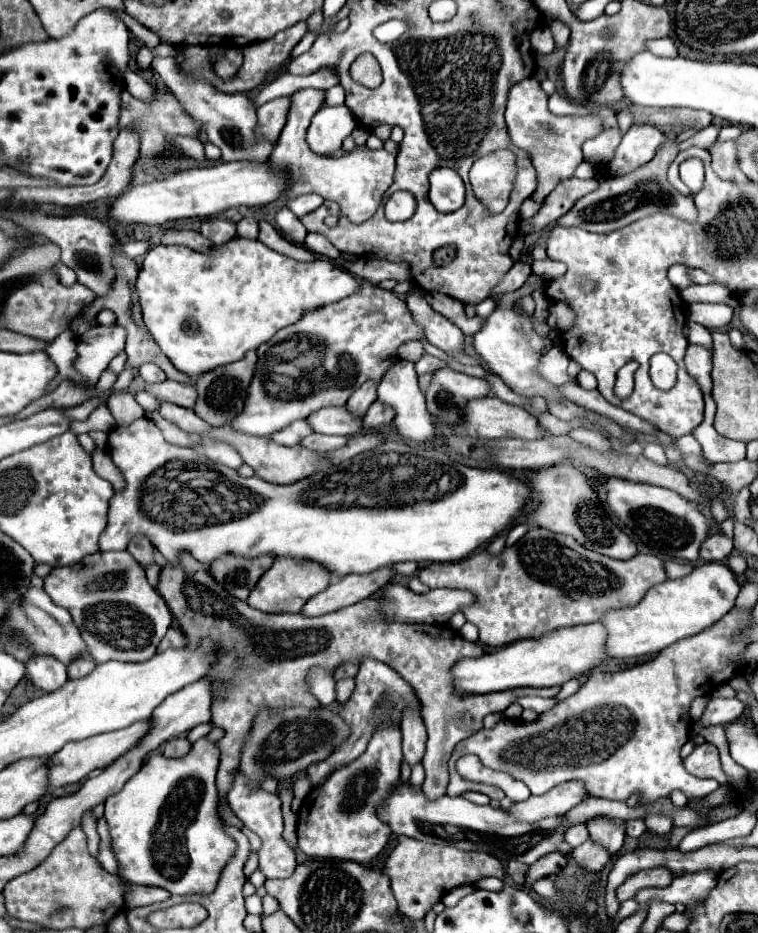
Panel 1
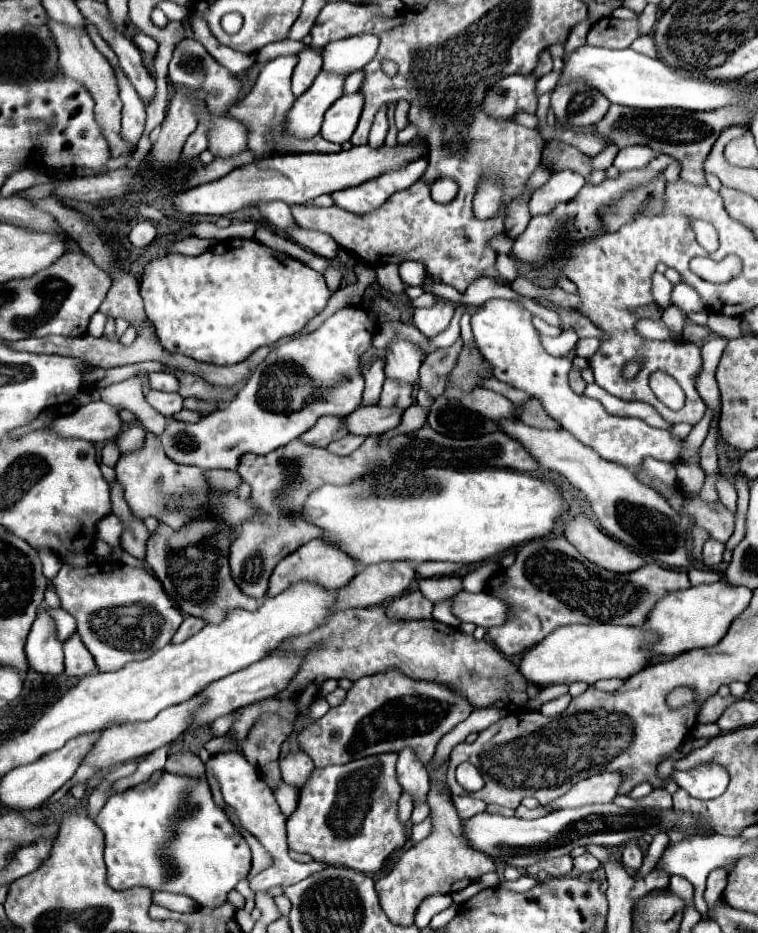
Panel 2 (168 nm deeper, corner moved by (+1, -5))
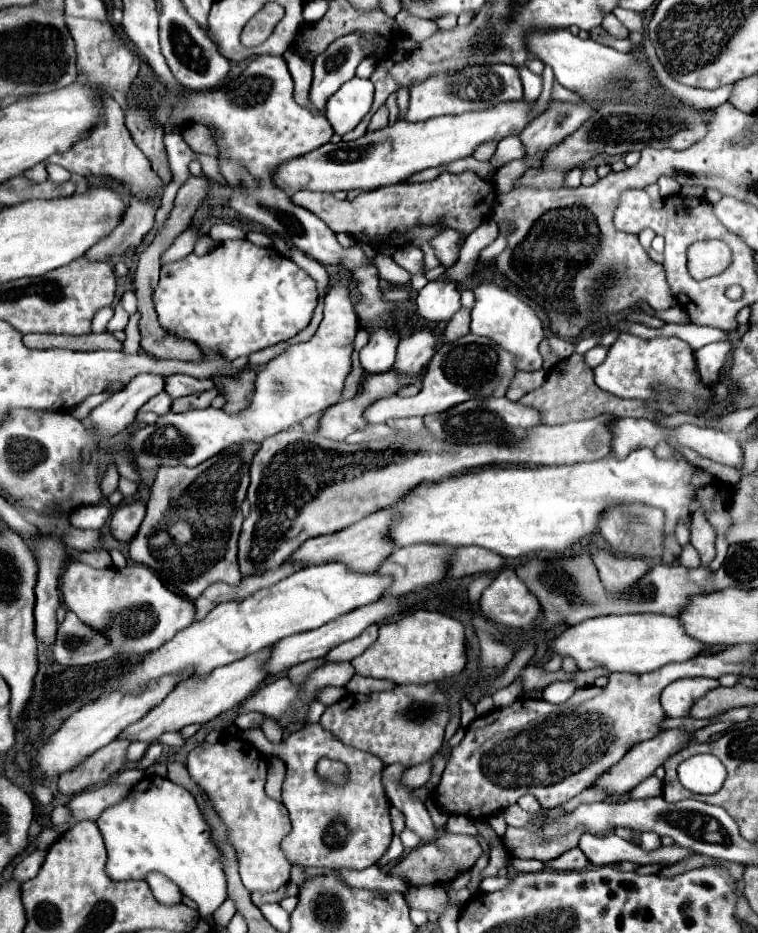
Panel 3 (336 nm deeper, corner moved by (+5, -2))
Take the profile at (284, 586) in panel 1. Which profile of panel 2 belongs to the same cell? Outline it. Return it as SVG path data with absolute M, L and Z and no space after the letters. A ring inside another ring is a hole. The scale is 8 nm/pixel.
M318 538L318 540L310 540L306 542L304 546L300 546L294 554L286 556L282 562L278 562L278 566L274 568L274 574L270 576L270 590L268 594L274 596L274 594L280 594L280 590L286 590L290 588L294 582L302 582L302 580L308 580L308 582L318 582L330 590L336 590L336 588L344 588L356 574L358 574L360 566L358 562L348 556L344 550L340 550L338 546Z

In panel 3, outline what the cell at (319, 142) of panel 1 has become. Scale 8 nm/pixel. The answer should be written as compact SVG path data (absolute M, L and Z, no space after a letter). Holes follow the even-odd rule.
M350 79L344 83L326 103L326 119L330 121L336 135L352 131L360 119L370 111L374 87L370 79Z

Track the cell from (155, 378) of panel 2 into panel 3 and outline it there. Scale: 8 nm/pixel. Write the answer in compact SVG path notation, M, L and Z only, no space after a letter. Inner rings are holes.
M168 375L164 379L166 379L164 391L172 399L184 397L184 395L192 395L192 393L206 391L206 389L212 389L214 387L214 381L212 379L196 379L196 377L190 377L190 375Z

